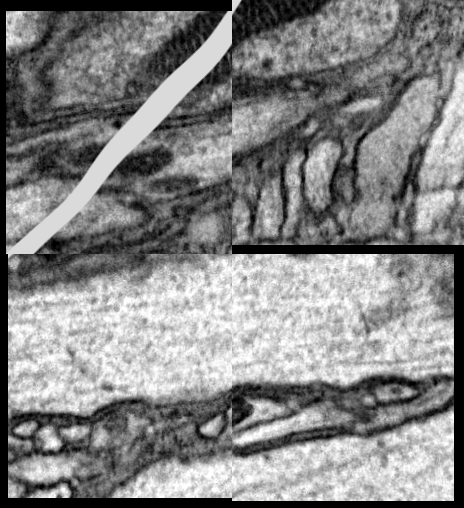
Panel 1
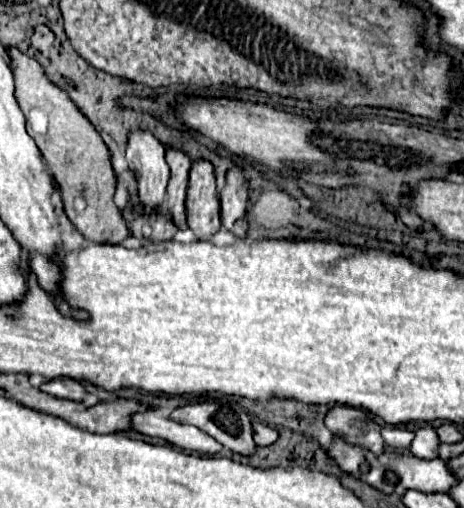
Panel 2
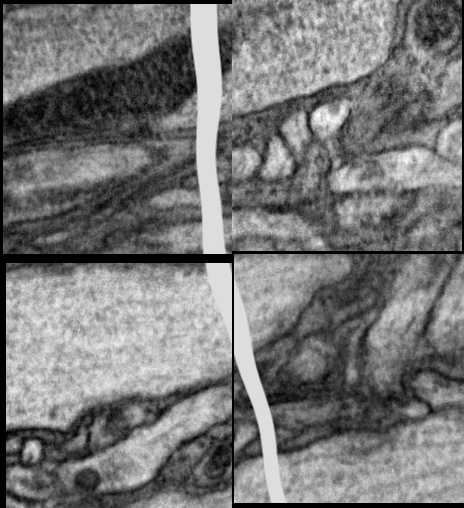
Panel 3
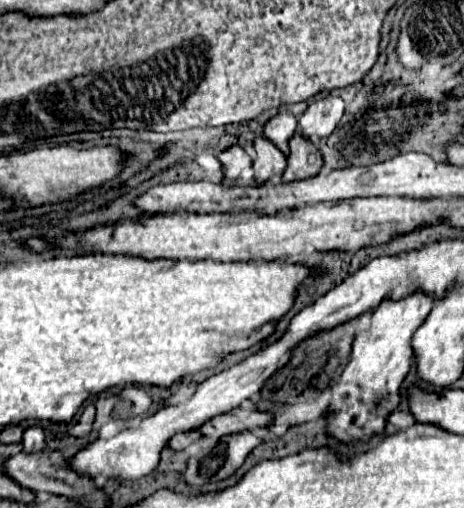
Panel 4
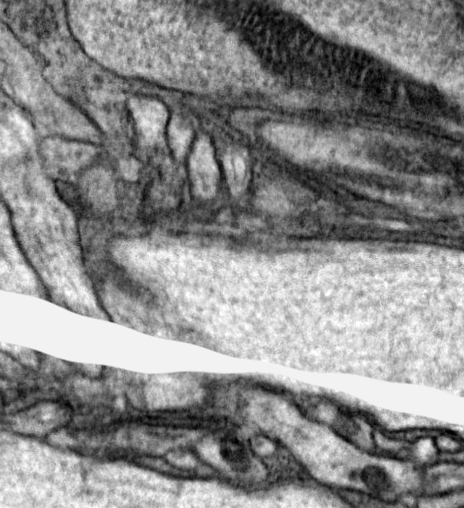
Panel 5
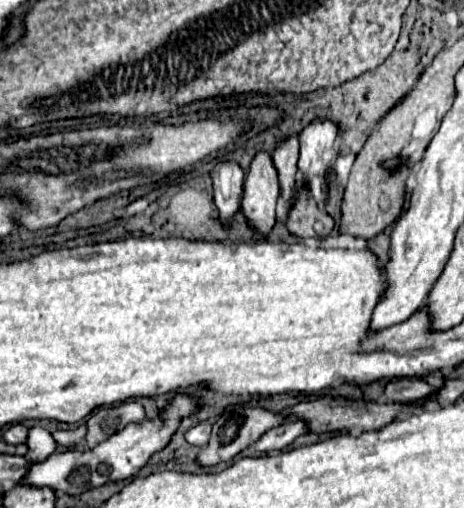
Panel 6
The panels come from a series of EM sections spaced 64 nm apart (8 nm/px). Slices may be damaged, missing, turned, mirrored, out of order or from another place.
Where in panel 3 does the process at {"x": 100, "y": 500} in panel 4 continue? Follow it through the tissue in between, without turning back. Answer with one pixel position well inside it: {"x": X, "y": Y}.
{"x": 30, "y": 483}

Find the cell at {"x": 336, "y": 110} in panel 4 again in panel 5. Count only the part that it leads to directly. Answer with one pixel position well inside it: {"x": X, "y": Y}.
{"x": 151, "y": 118}

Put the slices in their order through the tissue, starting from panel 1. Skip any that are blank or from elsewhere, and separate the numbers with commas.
1, 2, 6, 5, 3, 4

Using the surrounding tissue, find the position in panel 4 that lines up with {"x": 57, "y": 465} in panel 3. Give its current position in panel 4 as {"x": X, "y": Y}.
{"x": 59, "y": 455}

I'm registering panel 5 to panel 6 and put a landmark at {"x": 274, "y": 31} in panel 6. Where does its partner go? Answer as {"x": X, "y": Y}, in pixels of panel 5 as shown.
{"x": 192, "y": 18}

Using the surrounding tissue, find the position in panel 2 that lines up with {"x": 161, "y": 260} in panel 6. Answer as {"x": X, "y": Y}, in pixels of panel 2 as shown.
{"x": 302, "y": 260}

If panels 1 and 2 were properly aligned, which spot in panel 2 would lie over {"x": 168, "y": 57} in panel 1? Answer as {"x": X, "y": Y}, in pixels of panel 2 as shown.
{"x": 292, "y": 55}

